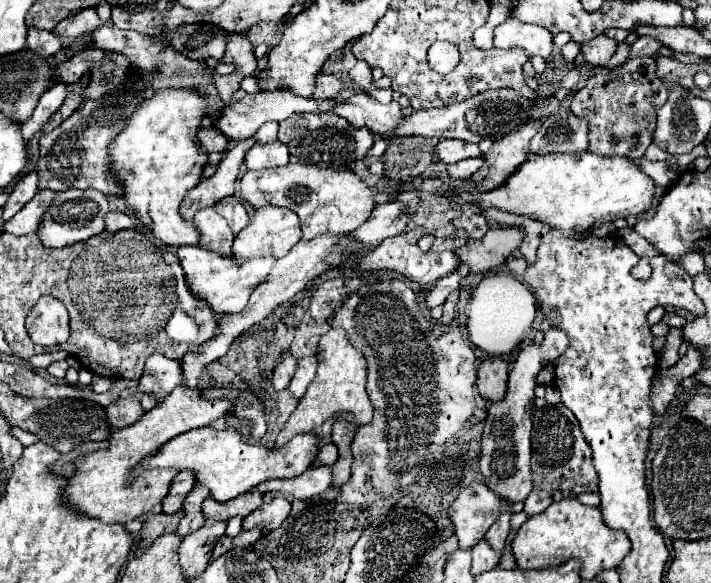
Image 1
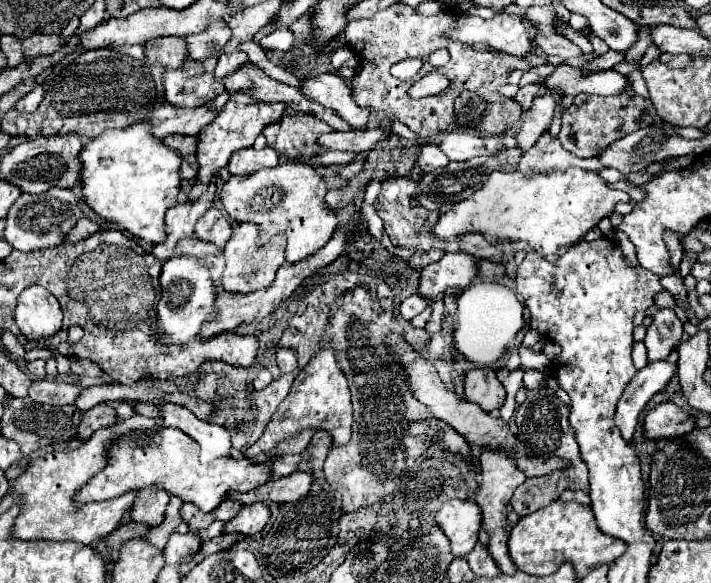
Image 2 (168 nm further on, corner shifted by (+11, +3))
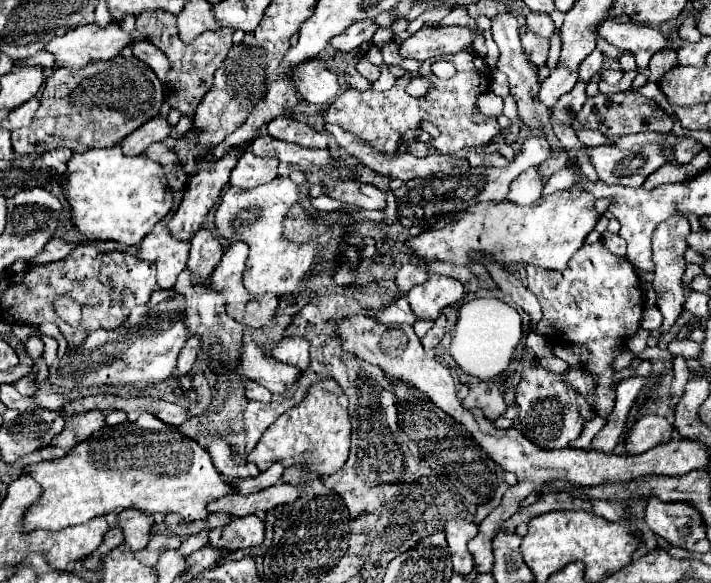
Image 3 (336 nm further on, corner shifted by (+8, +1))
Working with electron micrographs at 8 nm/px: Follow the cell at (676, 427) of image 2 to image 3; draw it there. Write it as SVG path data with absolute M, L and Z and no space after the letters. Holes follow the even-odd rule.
M643 416L635 422L635 426L629 430L625 448L629 454L641 454L647 452L649 448L669 442L675 434L675 426L663 418L663 416Z

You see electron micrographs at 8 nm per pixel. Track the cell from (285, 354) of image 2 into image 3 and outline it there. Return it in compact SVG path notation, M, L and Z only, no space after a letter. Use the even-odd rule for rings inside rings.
M293 336L293 338L283 338L271 352L273 358L277 358L279 362L291 364L299 370L305 370L309 366L309 342Z

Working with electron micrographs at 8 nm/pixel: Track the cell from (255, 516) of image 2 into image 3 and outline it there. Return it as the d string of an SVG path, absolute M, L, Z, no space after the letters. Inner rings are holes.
M261 516L233 518L223 528L213 528L209 532L209 544L223 550L239 550L249 546L259 546L265 536L265 520Z

